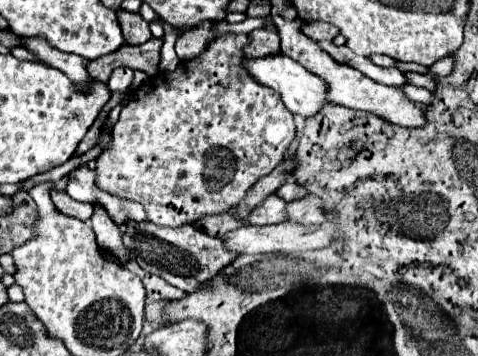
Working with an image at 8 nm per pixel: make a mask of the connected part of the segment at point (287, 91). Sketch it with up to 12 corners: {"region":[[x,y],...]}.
{"region":[[282,53],[242,59],[290,113],[320,111],[326,87]]}

